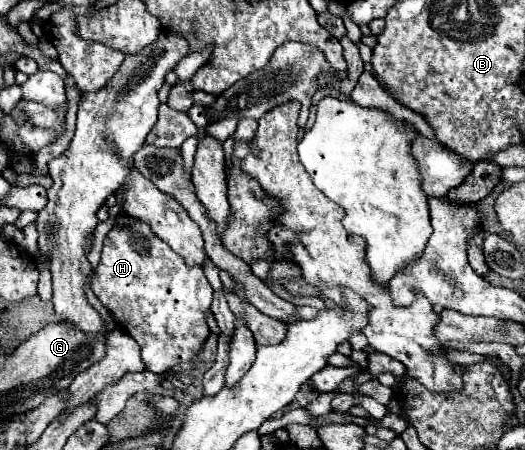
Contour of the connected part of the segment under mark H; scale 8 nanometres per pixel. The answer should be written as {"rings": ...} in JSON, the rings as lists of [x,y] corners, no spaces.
{"rings":[[[135,221],[131,227],[115,227],[107,233],[103,241],[101,261],[95,267],[91,287],[99,301],[111,311],[119,329],[127,331],[139,343],[145,369],[153,373],[165,373],[179,363],[191,361],[209,335],[205,311],[211,307],[213,289],[207,277],[199,267],[187,267],[181,255],[171,251],[171,247],[163,243],[159,237],[151,235],[147,223]]]}

